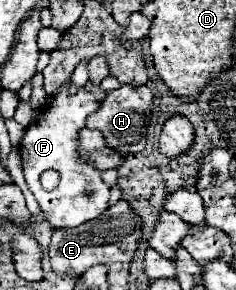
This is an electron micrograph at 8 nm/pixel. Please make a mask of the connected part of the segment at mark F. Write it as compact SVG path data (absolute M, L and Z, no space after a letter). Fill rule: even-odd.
M69 82L63 86L63 90L55 96L51 96L51 102L43 108L43 120L35 126L29 126L25 130L25 136L21 140L21 164L23 164L23 176L29 186L29 190L35 194L47 222L55 228L73 228L87 220L97 218L103 210L107 210L109 204L109 186L101 180L101 172L95 170L89 162L77 156L77 130L85 126L85 118L93 114L101 100L87 94L85 90L79 90L75 96L67 94ZM55 168L61 174L59 188L47 192L39 184L39 174L43 170Z

